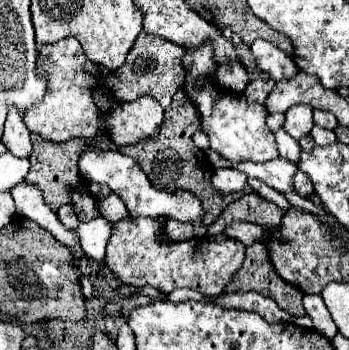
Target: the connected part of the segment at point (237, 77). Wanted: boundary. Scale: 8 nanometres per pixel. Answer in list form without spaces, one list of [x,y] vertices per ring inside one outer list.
[[[239,63],[219,65],[215,77],[217,77],[219,85],[229,89],[229,91],[235,91],[235,93],[243,93],[245,91],[245,69]]]

